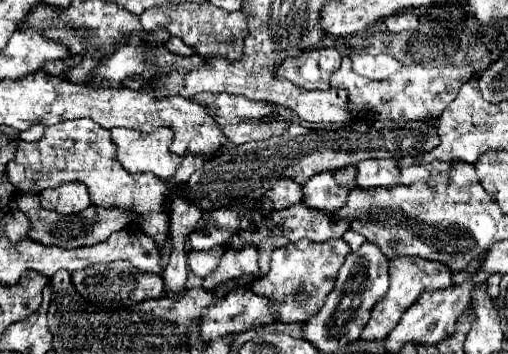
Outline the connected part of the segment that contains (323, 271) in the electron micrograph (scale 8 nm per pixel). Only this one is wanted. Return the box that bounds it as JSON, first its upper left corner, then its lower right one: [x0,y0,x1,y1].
[255,239,351,323]

